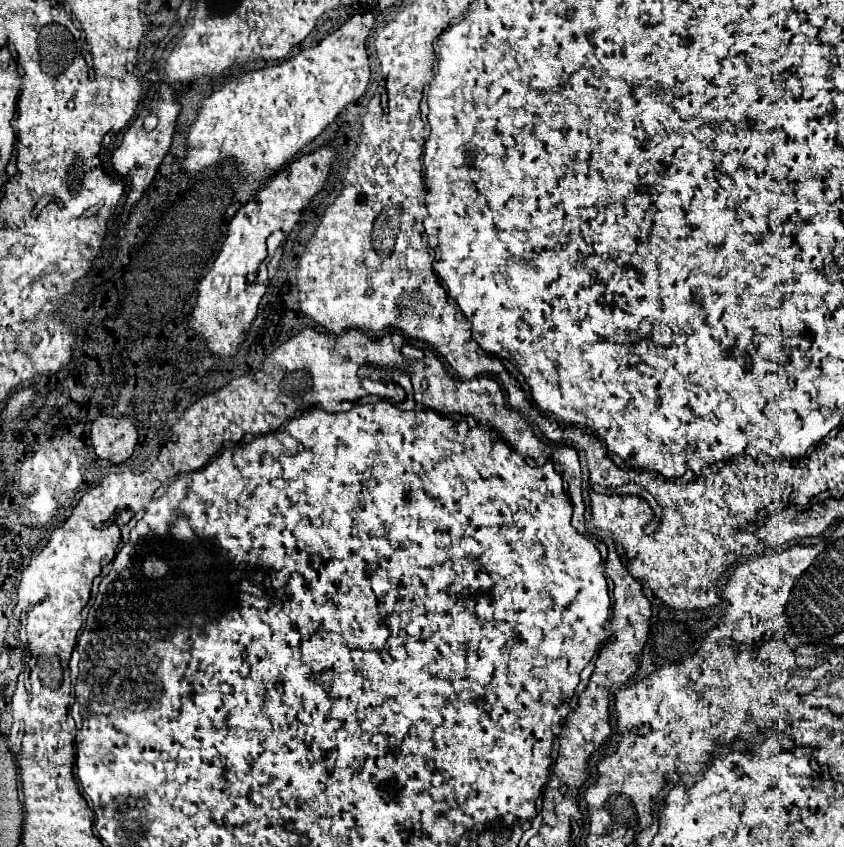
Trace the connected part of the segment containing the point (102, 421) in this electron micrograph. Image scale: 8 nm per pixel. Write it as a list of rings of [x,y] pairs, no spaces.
[[[104,416],[92,424],[90,438],[98,458],[120,464],[132,456],[138,432],[130,418]]]

